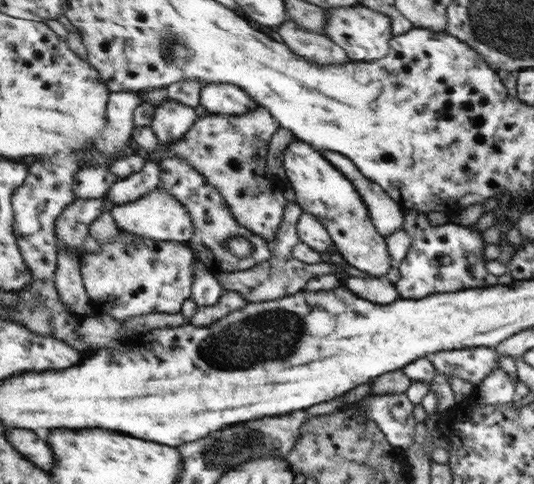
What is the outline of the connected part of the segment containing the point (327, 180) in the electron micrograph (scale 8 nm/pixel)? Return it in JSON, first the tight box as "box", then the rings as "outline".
{"box":[283,138,393,277],"outline":[[[295,138],[283,149],[283,167],[288,185],[294,190],[295,201],[303,211],[315,216],[327,229],[345,262],[372,277],[385,277],[393,267],[384,236],[375,228],[363,197],[339,169],[323,153]]]}

